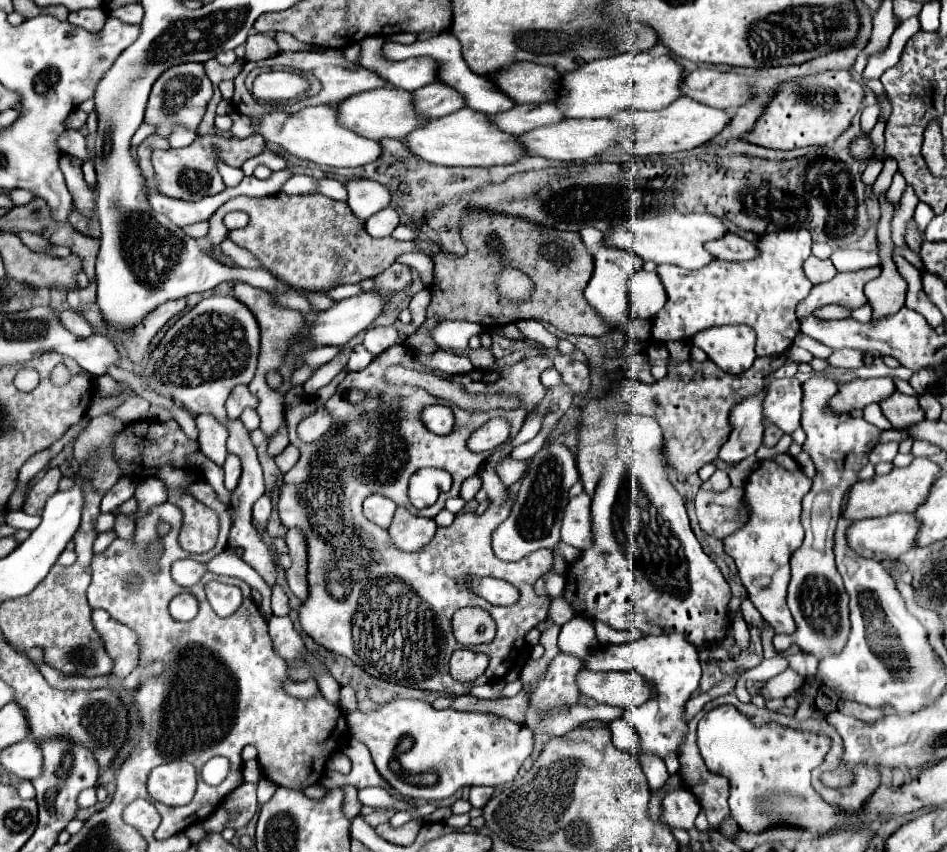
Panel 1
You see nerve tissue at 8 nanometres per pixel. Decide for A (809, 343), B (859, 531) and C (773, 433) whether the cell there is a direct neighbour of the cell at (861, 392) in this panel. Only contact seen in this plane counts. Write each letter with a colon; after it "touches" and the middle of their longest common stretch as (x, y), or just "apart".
A: apart
B: apart
C: apart

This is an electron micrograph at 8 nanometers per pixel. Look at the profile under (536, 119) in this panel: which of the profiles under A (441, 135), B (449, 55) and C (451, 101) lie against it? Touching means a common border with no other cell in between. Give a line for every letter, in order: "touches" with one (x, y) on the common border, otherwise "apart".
A: touches (499, 128)
B: touches (503, 111)
C: apart

